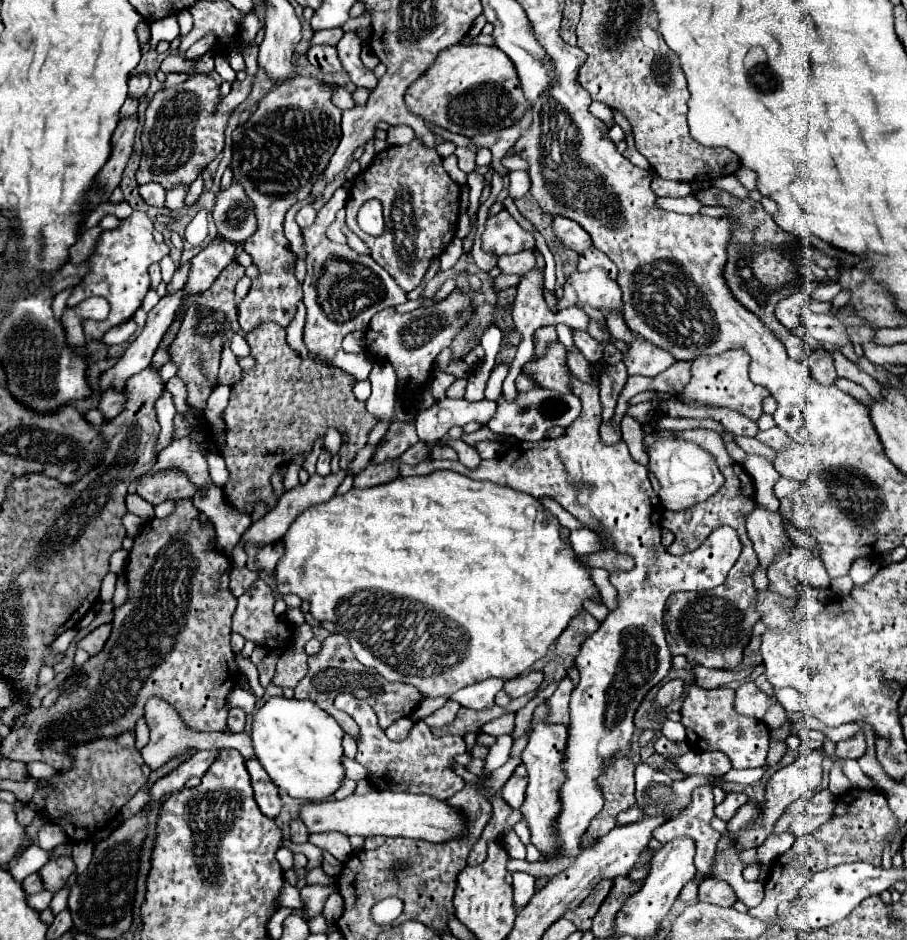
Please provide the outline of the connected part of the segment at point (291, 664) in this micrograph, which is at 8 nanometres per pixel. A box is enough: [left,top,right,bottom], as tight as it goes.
[273,624,313,688]

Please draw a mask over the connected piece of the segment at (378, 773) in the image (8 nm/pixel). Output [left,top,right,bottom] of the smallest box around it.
[335,694,467,798]

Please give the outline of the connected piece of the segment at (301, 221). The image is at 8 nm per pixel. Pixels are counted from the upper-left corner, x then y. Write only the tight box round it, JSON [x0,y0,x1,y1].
[297,204,317,228]

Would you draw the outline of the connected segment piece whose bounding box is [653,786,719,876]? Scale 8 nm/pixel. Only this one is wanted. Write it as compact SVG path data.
M699 786L693 790L691 806L677 818L667 820L657 830L653 830L653 838L661 844L671 842L673 838L687 836L695 840L695 868L701 876L709 876L715 858L715 846L719 840L719 832L711 828L713 820L713 788Z

